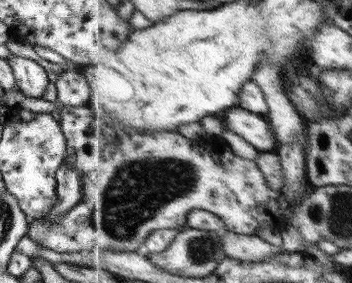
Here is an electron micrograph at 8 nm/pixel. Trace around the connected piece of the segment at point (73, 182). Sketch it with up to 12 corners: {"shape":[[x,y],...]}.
{"shape":[[62,162],[54,174],[57,202],[43,218],[67,213],[81,200],[74,168]]}

